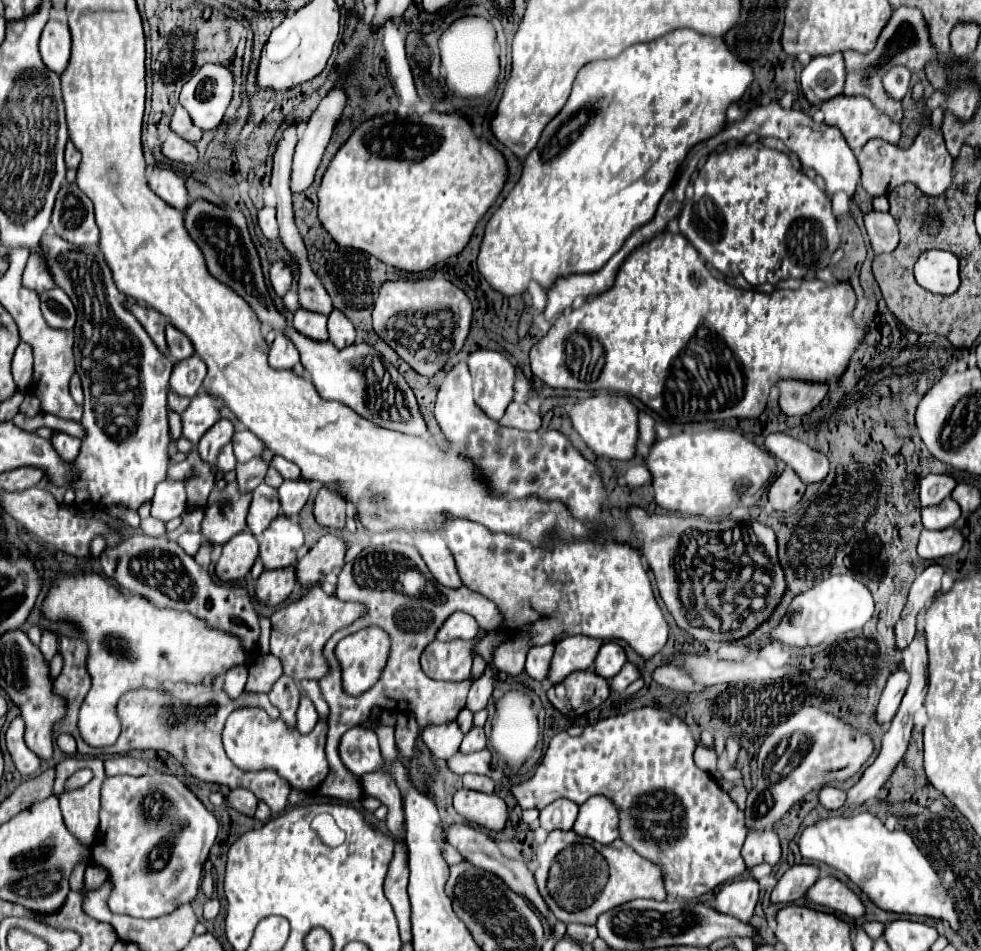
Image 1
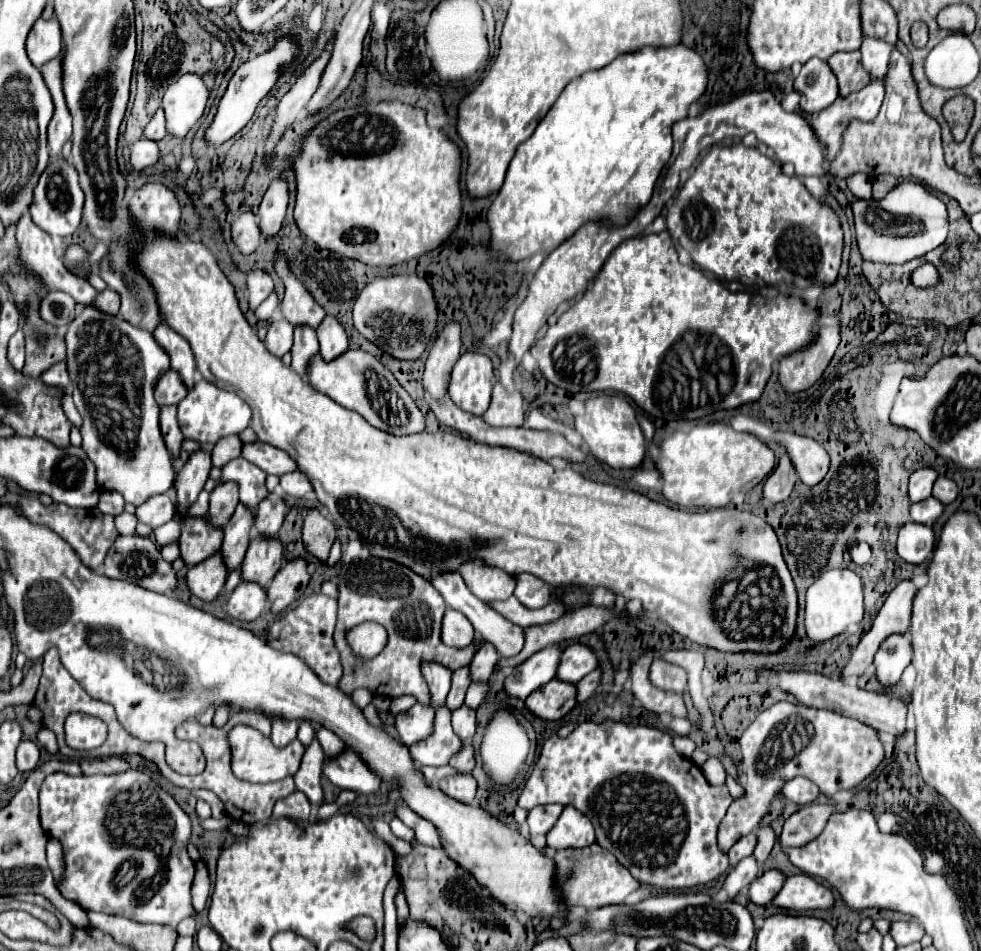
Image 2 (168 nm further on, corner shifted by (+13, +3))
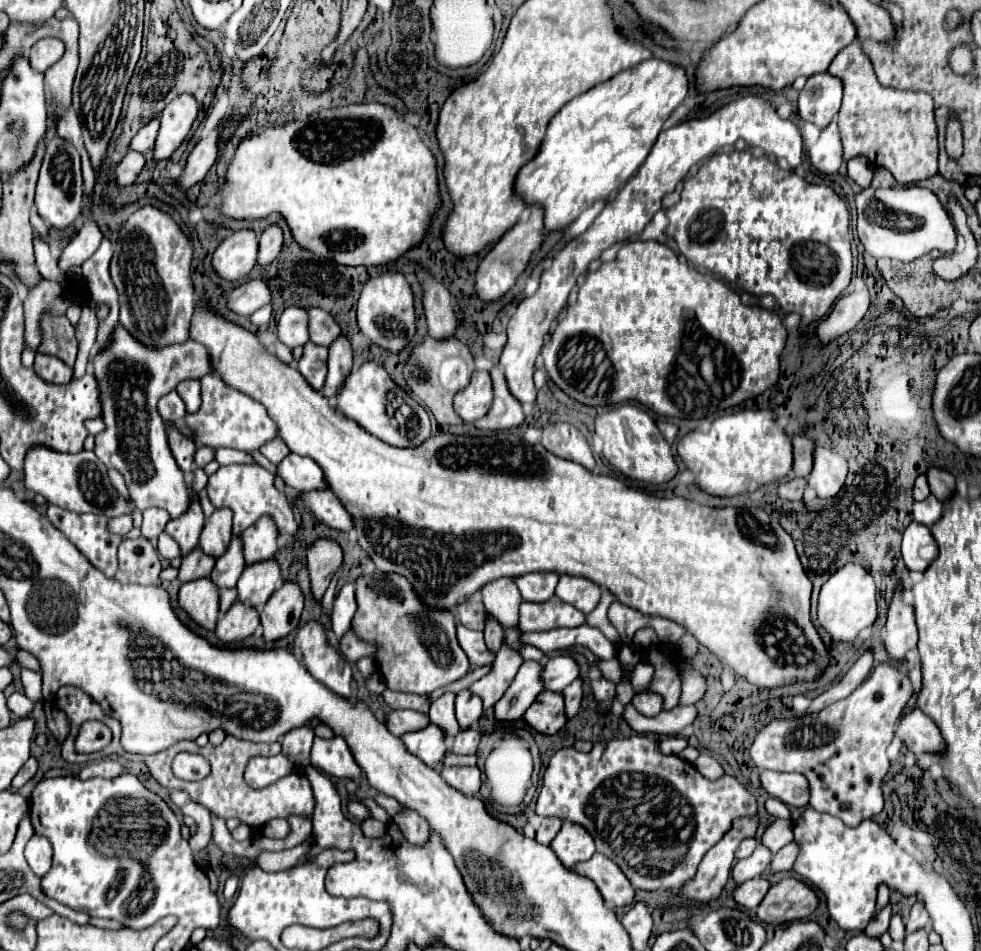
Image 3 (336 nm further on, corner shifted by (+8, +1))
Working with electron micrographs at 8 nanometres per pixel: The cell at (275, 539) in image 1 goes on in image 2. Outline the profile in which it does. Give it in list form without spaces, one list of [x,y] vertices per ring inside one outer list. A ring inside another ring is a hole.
[[[272,536],[272,540],[250,540],[242,562],[242,578],[254,580],[266,588],[284,562],[282,552],[284,548],[280,548],[280,540],[276,540],[276,536]]]

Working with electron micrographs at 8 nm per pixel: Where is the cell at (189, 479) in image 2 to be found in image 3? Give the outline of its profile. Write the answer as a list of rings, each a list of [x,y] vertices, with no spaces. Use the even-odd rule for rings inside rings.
[[[193,494],[193,504],[189,508],[189,512],[185,512],[185,516],[171,520],[165,528],[165,532],[179,544],[181,548],[181,556],[187,556],[189,552],[193,552],[193,548],[199,546],[199,534],[203,530],[203,512],[199,506],[197,496]]]

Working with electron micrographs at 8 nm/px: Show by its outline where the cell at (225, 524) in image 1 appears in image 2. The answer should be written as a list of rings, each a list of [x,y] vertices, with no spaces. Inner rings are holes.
[[[180,516],[180,556],[184,562],[198,564],[220,550],[222,528],[208,528],[208,516]]]

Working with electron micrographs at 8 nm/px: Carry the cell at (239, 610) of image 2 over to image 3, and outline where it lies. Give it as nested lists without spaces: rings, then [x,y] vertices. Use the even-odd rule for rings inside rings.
[[[235,602],[229,612],[217,622],[215,636],[223,644],[241,642],[259,628],[259,612],[243,602]]]

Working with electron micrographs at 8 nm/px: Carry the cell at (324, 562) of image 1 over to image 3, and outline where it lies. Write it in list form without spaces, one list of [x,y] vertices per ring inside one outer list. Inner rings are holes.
[[[285,582],[265,604],[261,612],[261,626],[263,626],[263,640],[277,642],[291,634],[303,610],[303,594],[297,584]]]

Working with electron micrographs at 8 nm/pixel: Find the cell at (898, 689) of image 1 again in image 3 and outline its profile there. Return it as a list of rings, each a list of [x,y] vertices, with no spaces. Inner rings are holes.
[[[903,584],[895,586],[893,600],[889,606],[889,616],[885,624],[885,646],[889,656],[903,660],[909,650],[917,646],[917,626],[913,606],[903,600]]]

